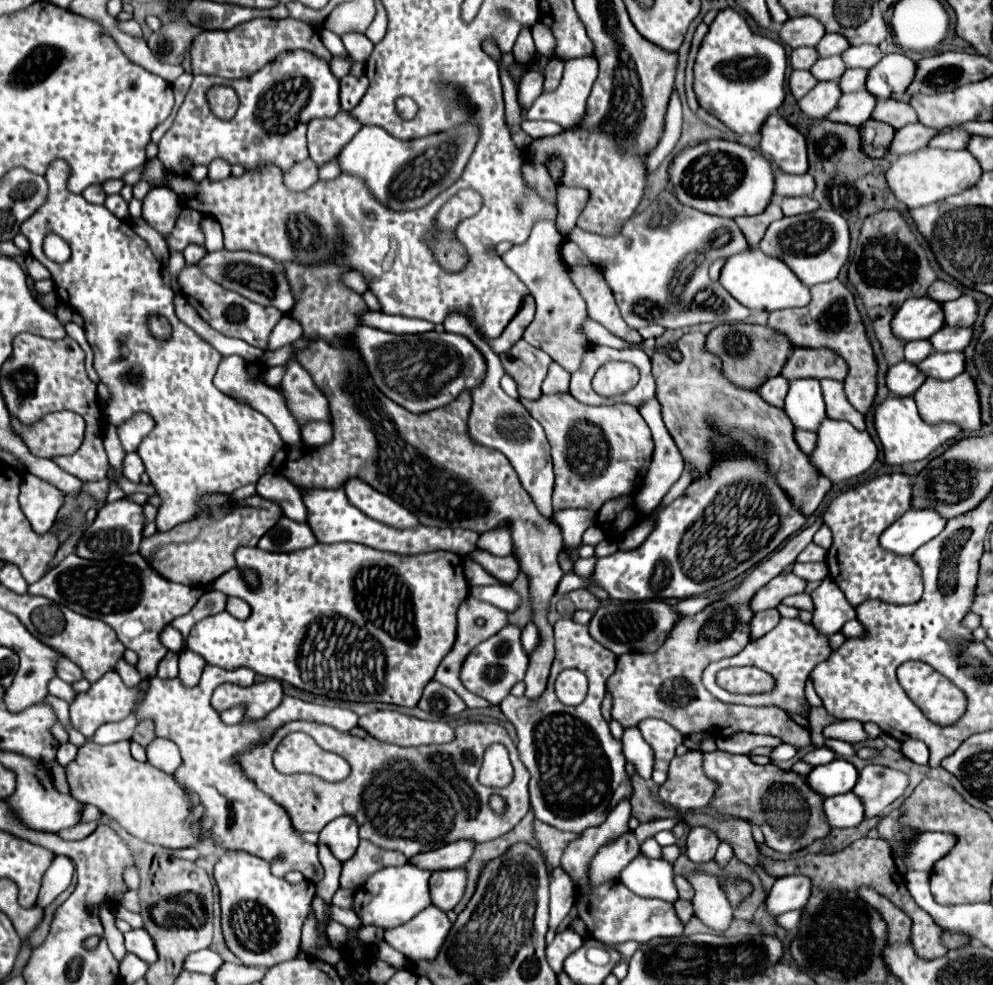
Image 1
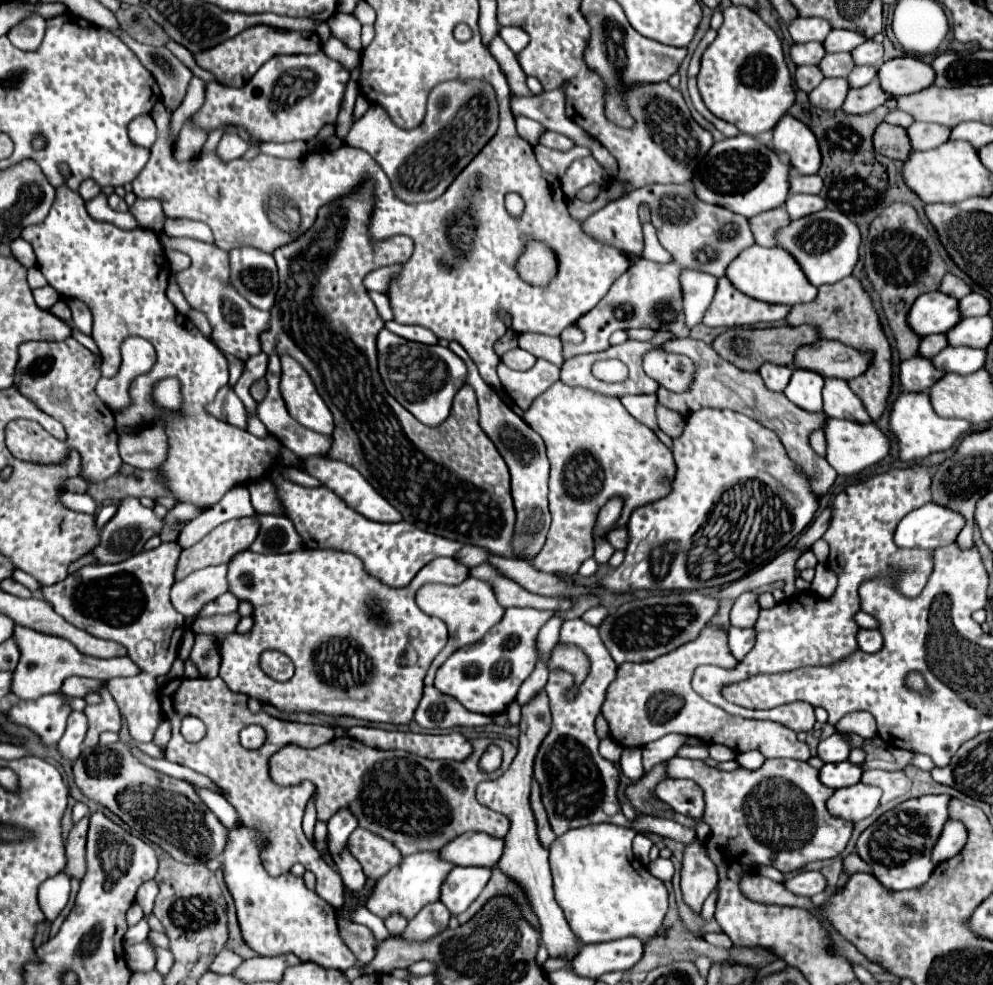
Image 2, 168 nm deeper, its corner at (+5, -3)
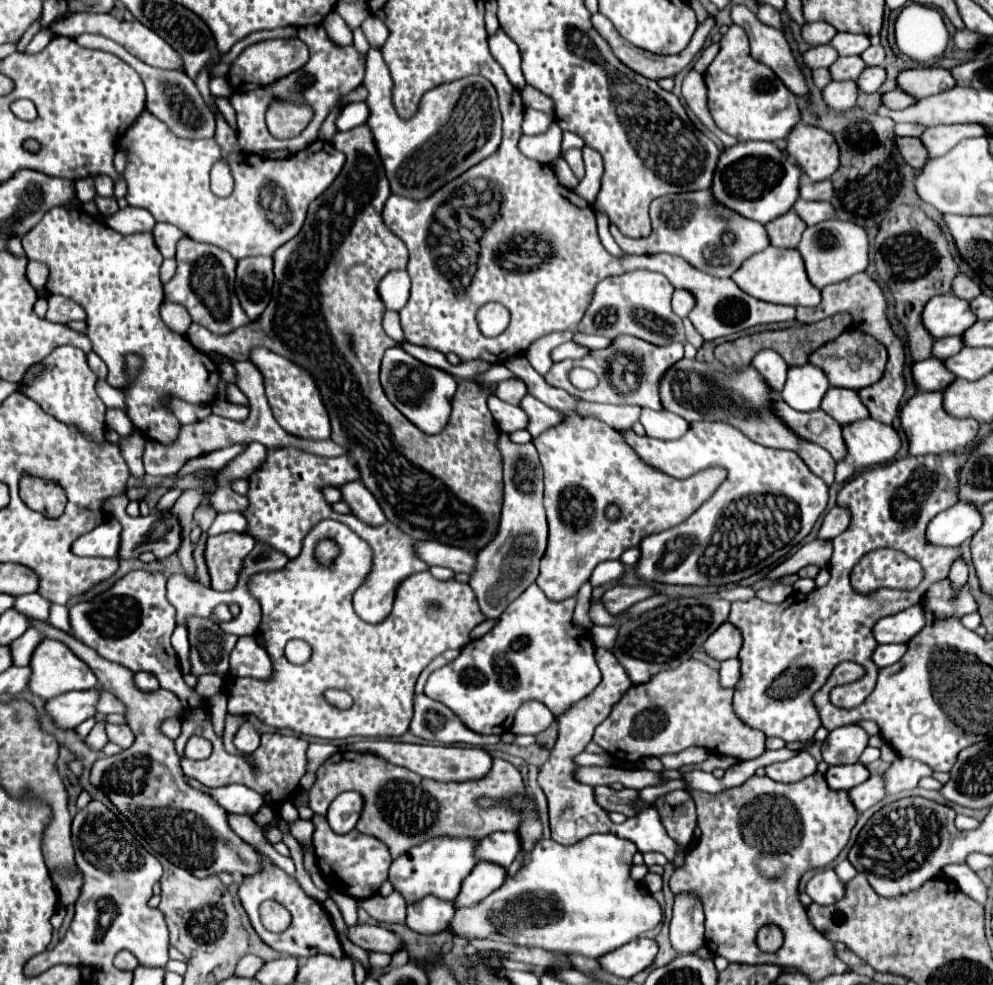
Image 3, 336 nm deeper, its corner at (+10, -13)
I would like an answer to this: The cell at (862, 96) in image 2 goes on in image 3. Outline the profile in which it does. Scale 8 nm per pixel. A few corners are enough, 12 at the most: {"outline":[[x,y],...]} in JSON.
{"outline":[[903,89],[883,95],[889,109],[907,109],[917,99]]}

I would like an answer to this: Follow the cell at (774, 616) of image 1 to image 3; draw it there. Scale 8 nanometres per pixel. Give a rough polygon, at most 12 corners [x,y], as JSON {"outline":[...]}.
{"outline":[[723,661],[719,685],[735,687],[739,681],[739,661]]}

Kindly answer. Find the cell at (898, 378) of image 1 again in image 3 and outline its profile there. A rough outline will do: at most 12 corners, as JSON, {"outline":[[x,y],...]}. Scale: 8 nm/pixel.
{"outline":[[937,357],[915,363],[919,391],[943,391],[955,381]]}

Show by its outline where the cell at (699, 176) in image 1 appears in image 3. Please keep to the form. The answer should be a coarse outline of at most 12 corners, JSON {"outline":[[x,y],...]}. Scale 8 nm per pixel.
{"outline":[[775,143],[721,153],[713,195],[765,225],[791,211],[801,175]]}

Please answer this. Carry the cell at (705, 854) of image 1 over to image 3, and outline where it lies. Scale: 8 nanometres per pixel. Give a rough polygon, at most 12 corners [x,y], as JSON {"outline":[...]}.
{"outline":[[695,895],[673,905],[671,945],[689,955],[705,945],[703,913]]}

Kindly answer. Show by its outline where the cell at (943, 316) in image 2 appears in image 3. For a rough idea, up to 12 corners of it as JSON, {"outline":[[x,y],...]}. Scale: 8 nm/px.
{"outline":[[953,293],[933,297],[923,325],[935,339],[963,335],[977,317]]}

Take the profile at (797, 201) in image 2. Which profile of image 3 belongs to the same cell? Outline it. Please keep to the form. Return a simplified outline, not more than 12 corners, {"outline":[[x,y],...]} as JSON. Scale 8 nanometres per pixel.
{"outline":[[799,199],[793,211],[807,223],[817,225],[835,217],[827,201]]}

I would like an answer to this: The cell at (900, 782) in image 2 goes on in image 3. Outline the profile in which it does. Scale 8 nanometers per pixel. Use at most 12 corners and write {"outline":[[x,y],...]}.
{"outline":[[897,759],[885,771],[887,793],[917,787],[933,769],[913,759]]}

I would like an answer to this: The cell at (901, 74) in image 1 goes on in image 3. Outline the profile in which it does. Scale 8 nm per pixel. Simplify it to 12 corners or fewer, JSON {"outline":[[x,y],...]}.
{"outline":[[943,67],[909,69],[897,77],[917,99],[953,89]]}

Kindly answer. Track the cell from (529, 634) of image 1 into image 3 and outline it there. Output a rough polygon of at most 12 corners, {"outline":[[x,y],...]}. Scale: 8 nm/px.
{"outline":[[539,701],[519,707],[511,731],[539,735],[555,717]]}

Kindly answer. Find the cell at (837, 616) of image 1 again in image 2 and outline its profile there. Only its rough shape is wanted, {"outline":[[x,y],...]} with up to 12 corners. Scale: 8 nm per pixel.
{"outline":[[864,611],[854,615],[862,629],[878,629],[876,619]]}

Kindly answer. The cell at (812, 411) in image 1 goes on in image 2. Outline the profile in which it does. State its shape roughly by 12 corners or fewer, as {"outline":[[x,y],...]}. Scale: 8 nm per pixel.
{"outline":[[794,369],[784,395],[804,411],[822,411],[824,379]]}

